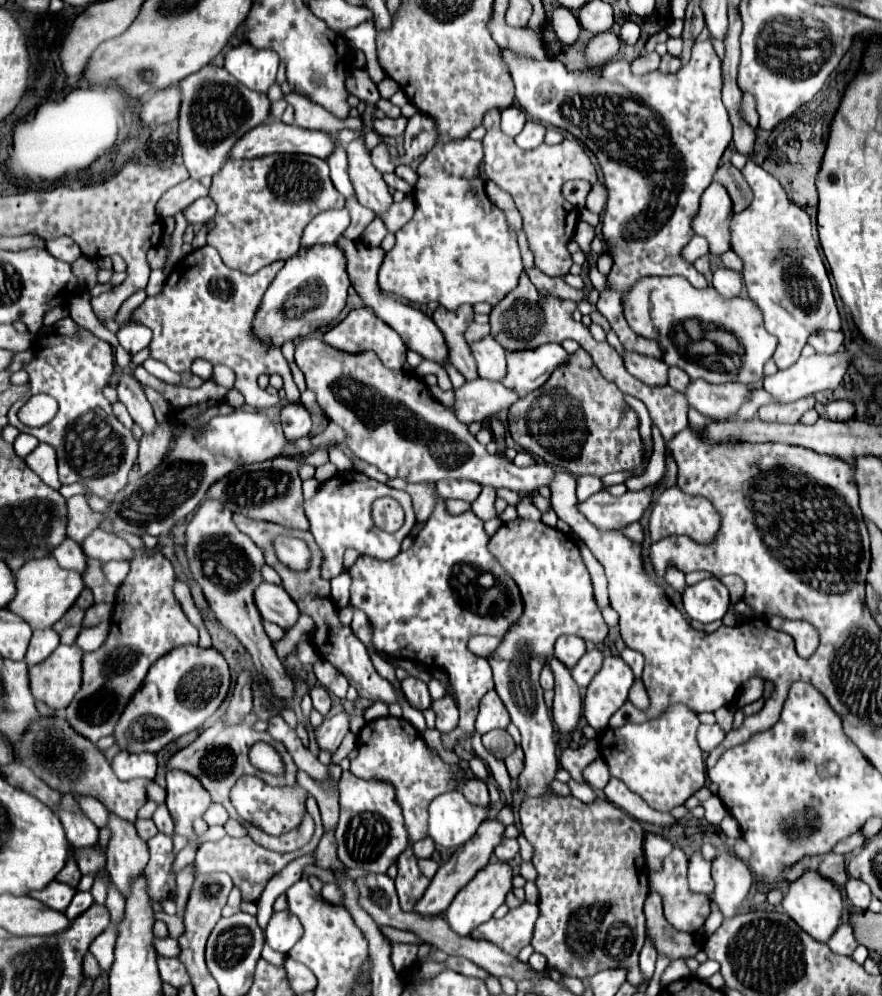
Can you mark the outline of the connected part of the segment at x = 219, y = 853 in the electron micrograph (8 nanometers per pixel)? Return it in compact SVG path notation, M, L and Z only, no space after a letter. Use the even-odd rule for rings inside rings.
M308 797L306 807L308 807L308 813L310 813L312 819L314 819L316 829L314 829L314 835L312 835L310 843L304 845L302 849L292 851L292 853L274 853L274 851L268 851L268 849L256 845L248 835L244 835L244 837L228 837L228 835L226 835L226 837L222 837L220 841L204 843L204 845L198 849L198 853L196 853L196 869L198 869L198 871L204 871L204 873L208 873L208 871L224 871L224 873L228 873L228 875L232 877L232 881L234 881L234 887L240 889L242 901L252 901L252 903L256 903L256 901L260 899L260 895L262 895L266 883L268 883L280 869L284 869L290 861L302 857L302 855L308 855L308 853L312 853L312 851L316 849L316 845L318 845L318 841L320 841L320 837L322 837L322 833L324 833L324 827L322 827L320 811L318 811L318 805L316 805L314 797Z

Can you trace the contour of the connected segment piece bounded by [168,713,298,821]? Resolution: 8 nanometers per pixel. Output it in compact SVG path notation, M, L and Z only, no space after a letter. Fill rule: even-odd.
M254 713L246 715L244 721L242 721L240 725L236 725L236 727L226 727L226 725L222 725L222 723L218 721L218 723L214 723L210 729L206 729L204 733L200 733L200 737L198 737L194 743L190 743L188 747L180 749L180 751L170 759L170 763L168 763L168 769L184 769L184 771L196 775L196 777L204 783L204 787L208 787L208 791L210 791L210 795L212 795L212 801L214 801L214 803L222 803L222 805L226 807L226 811L230 813L230 817L236 819L236 821L242 821L242 819L238 817L236 809L232 807L228 793L230 793L232 785L236 783L236 779L240 779L242 773L244 773L244 775L255 775L272 786L294 786L294 783L296 783L296 771L298 771L298 767L292 763L292 757L288 755L288 751L281 752L279 750L284 749L284 745L278 743L278 741L274 741L266 731L264 731L264 733L256 733L256 731L252 729L254 723L256 723L256 715L254 715ZM256 741L266 741L268 745L272 745L281 755L284 762L284 775L282 775L282 777L275 777L269 773L261 772L250 763L248 751L250 751L250 747L252 747Z

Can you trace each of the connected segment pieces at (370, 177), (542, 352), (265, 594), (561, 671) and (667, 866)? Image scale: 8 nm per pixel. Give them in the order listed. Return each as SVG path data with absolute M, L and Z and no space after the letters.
M364 135L348 143L348 169L350 169L350 181L354 185L356 197L360 203L370 207L376 215L386 211L392 203L392 195L388 193L388 185L382 179L382 173L376 171L370 159L370 151L364 145Z
M546 343L528 351L506 351L506 375L502 385L516 389L518 393L534 391L542 387L548 375L560 365L566 363L568 355L558 343Z
M262 581L260 587L256 589L254 599L256 599L256 607L260 609L262 619L280 625L284 631L296 625L300 611L296 603L292 601L292 597L282 587Z
M552 659L550 669L554 671L556 677L552 717L554 723L558 725L558 731L562 735L570 735L578 727L578 719L580 719L580 691L570 675L570 669L564 667L560 661Z
M674 849L668 857L664 857L662 867L658 871L650 871L650 887L656 889L656 893L660 893L662 903L664 903L664 915L676 929L682 929L688 933L698 933L700 927L704 925L706 917L710 915L710 897L692 893L688 889L686 865L688 865L686 853L682 849Z

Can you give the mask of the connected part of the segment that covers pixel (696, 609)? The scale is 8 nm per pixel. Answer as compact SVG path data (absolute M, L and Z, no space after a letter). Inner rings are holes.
M704 579L684 589L684 609L690 619L700 623L712 623L722 619L728 609L728 589L718 579Z

